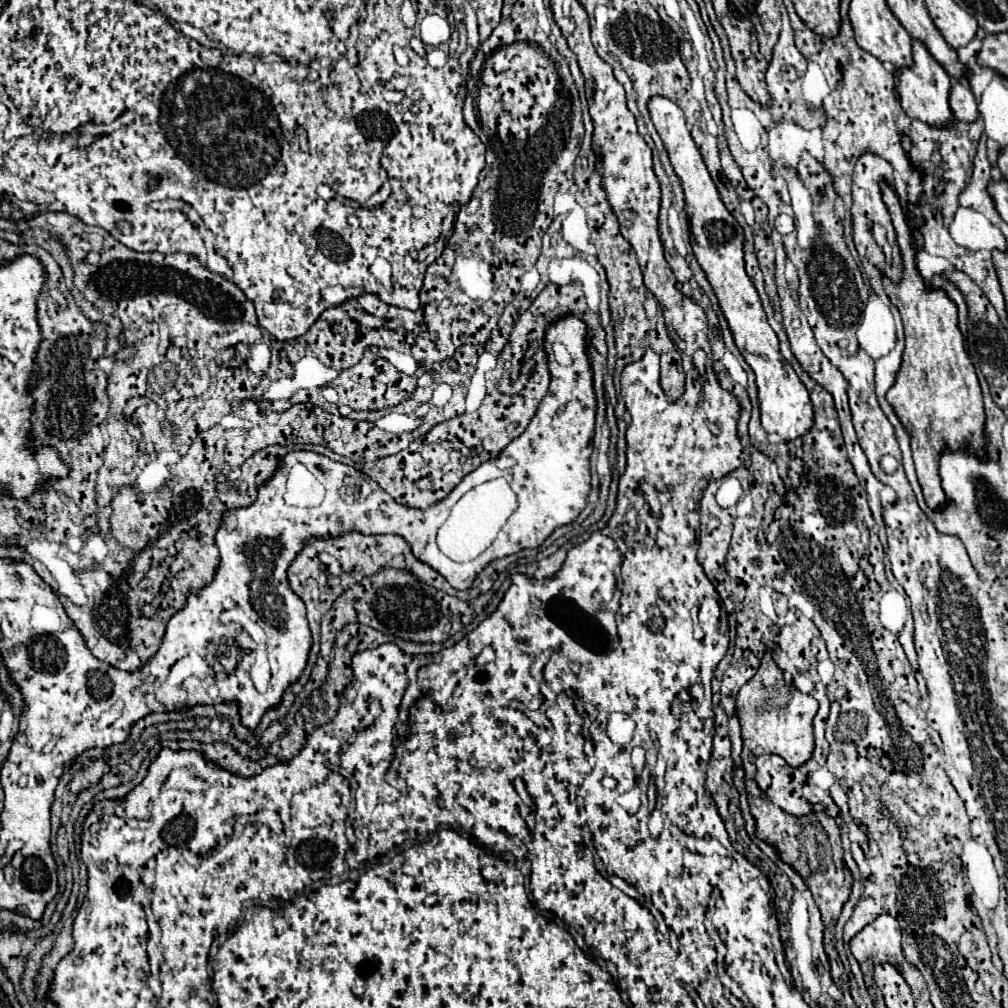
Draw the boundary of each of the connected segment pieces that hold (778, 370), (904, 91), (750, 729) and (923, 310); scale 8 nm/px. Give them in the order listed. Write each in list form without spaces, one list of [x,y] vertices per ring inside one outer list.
[[[652,97],[648,103],[648,109],[650,109],[654,127],[668,149],[670,161],[674,165],[676,175],[680,177],[680,183],[686,195],[686,215],[688,215],[690,231],[694,239],[694,245],[692,245],[694,255],[720,301],[720,307],[732,329],[736,347],[740,349],[746,363],[756,373],[762,427],[768,433],[780,435],[782,441],[802,437],[806,435],[806,431],[810,431],[814,423],[810,395],[804,383],[800,381],[800,377],[796,375],[796,371],[792,369],[792,365],[786,365],[786,359],[778,349],[778,337],[766,321],[766,313],[762,309],[754,281],[744,269],[744,231],[734,219],[734,215],[722,203],[718,195],[718,187],[714,187],[714,181],[686,127],[682,109],[664,97]]]
[[[914,41],[914,67],[912,69],[906,67],[898,71],[898,91],[900,91],[900,101],[906,115],[926,125],[936,125],[940,129],[952,127],[954,115],[948,105],[950,87],[952,83],[950,83],[948,73],[934,61],[934,57],[928,53],[928,49],[920,41]]]
[[[766,653],[756,675],[740,689],[736,699],[736,715],[742,725],[742,759],[748,767],[754,765],[754,759],[764,753],[778,753],[786,759],[788,765],[804,765],[814,751],[814,727],[812,719],[818,711],[818,701],[810,695],[804,695],[794,685],[786,683],[782,669],[774,663],[772,655]]]
[[[886,181],[880,183],[880,189],[882,189],[882,201],[886,203],[888,213],[892,217],[892,225],[894,225],[894,231],[896,231],[896,241],[898,241],[900,255],[902,255],[902,261],[904,261],[902,279],[898,283],[894,283],[892,279],[888,279],[882,273],[884,291],[890,297],[890,301],[898,307],[898,311],[902,315],[902,323],[904,323],[904,333],[906,333],[906,349],[904,349],[904,355],[902,355],[902,365],[900,365],[900,371],[896,375],[896,383],[886,393],[886,399],[894,407],[898,419],[902,421],[902,425],[904,425],[904,429],[906,429],[906,433],[910,437],[918,483],[922,487],[926,503],[934,509],[936,505],[946,501],[946,497],[942,493],[942,485],[940,485],[940,475],[938,475],[938,457],[940,457],[940,453],[956,451],[956,449],[960,449],[962,441],[970,441],[972,451],[976,455],[984,455],[986,439],[984,439],[984,433],[982,433],[984,431],[982,391],[980,391],[980,385],[978,385],[978,377],[976,377],[974,365],[970,363],[968,353],[964,349],[962,333],[958,329],[958,307],[956,307],[956,303],[946,295],[946,291],[926,285],[924,279],[920,277],[918,269],[916,269],[918,243],[916,243],[916,237],[914,237],[916,225],[912,223],[912,215],[904,213],[896,191]]]

